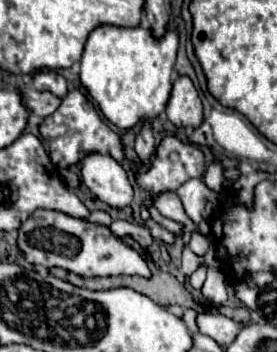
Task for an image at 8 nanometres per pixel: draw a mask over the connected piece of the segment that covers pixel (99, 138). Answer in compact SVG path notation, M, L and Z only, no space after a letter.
M70 89L68 95L62 99L60 109L52 117L46 117L42 121L40 133L48 143L52 163L60 169L66 169L66 167L82 161L82 157L92 151L106 153L106 155L114 157L118 163L124 163L124 151L120 147L120 137L108 125L102 123L100 115L96 113L90 99L78 89Z

